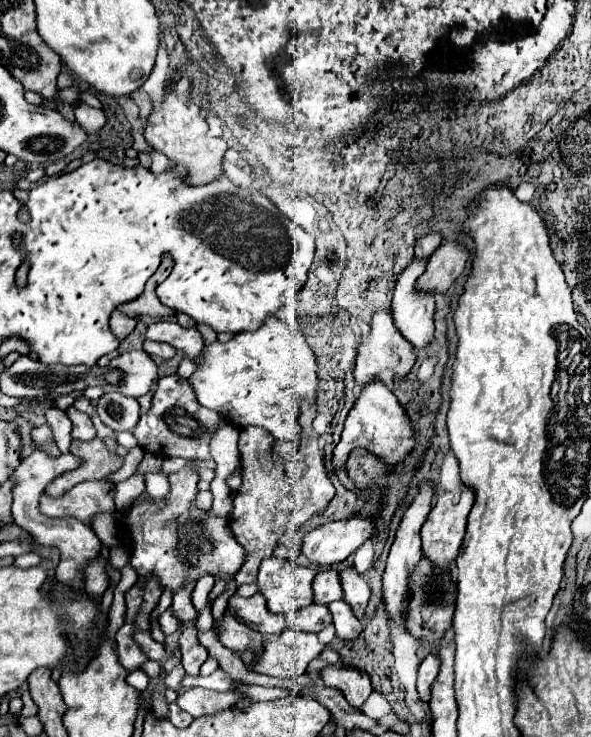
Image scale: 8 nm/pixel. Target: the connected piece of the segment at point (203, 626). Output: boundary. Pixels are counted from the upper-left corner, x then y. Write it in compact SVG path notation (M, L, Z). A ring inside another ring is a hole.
M208 600L208 607L205 607L199 614L199 617L195 623L198 630L198 635L210 630L214 626L211 607L213 601Z

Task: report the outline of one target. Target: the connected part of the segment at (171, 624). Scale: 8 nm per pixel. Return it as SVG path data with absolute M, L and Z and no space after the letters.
M166 609L166 611L160 615L158 623L160 623L160 629L164 631L164 635L172 635L172 633L178 631L178 627L180 627L180 623L178 623L176 617L170 613L170 609Z

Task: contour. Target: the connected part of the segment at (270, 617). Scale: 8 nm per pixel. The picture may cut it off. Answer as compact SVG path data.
M260 593L252 595L252 597L241 597L234 594L228 601L228 609L232 615L235 612L240 621L244 621L252 629L260 631L264 637L278 635L286 627L284 615L270 613L266 609L266 601L264 601L264 597Z

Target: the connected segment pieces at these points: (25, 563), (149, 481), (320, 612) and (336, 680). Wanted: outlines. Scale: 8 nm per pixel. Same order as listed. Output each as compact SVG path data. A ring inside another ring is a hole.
M34 551L20 555L14 561L14 565L18 565L18 567L32 567L32 565L40 565L40 563L42 563L42 557L38 557L38 553L34 553Z
M163 473L145 474L145 492L154 499L161 499L168 494L169 482Z
M312 603L312 605L296 611L296 627L300 631L318 633L324 627L328 627L330 623L332 623L332 615L330 615L330 611L328 611L326 605Z
M328 665L328 667L322 669L320 677L328 687L340 689L344 693L346 701L354 709L360 709L372 693L372 683L370 683L368 673L364 673L360 669L354 669L354 667Z

